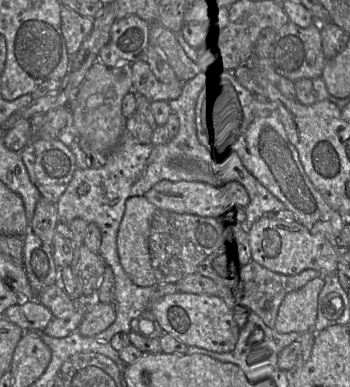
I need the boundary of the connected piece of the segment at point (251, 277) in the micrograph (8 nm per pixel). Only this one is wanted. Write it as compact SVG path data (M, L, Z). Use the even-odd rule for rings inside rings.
M250 262L240 266L237 270L228 287L227 299L231 304L243 307L267 331L274 331L277 313L284 298L289 293L299 290L311 280L321 276L320 272L311 269L304 270L295 276L282 275Z

